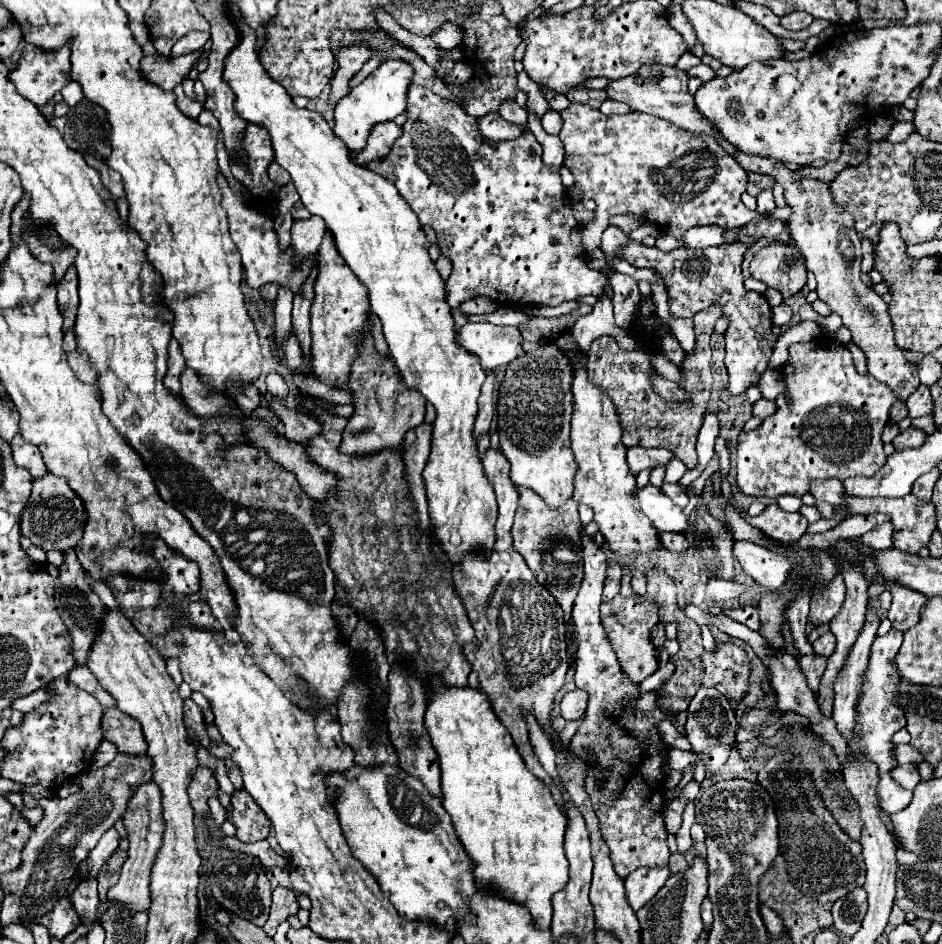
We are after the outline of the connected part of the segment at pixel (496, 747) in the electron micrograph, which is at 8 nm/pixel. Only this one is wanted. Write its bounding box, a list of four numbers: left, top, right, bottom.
[425,678,569,928]

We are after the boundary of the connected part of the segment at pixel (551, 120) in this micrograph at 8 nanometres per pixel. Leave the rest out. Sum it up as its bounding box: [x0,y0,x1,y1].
[541,110,563,134]

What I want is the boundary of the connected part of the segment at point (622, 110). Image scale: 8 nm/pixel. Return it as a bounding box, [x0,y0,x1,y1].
[599,100,633,116]

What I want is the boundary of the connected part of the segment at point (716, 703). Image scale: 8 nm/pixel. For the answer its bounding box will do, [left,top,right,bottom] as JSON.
[685,686,739,772]

